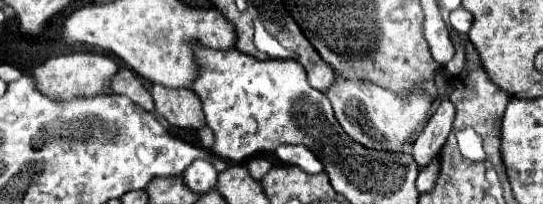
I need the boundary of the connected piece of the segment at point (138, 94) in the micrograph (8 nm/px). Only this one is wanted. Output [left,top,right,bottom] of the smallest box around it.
[111,69,153,111]

